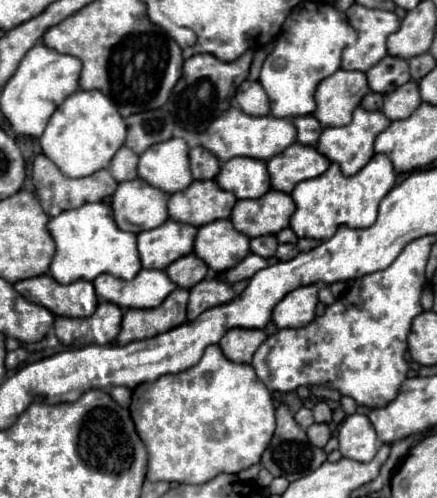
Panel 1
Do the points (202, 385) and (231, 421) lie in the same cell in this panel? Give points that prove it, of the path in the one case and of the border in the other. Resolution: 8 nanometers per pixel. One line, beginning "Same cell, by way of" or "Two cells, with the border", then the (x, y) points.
Same cell, by way of (208, 394), (233, 401)

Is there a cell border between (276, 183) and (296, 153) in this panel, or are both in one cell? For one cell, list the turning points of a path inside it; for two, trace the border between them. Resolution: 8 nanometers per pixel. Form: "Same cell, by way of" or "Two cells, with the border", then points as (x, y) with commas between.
Same cell, by way of (294, 163)

